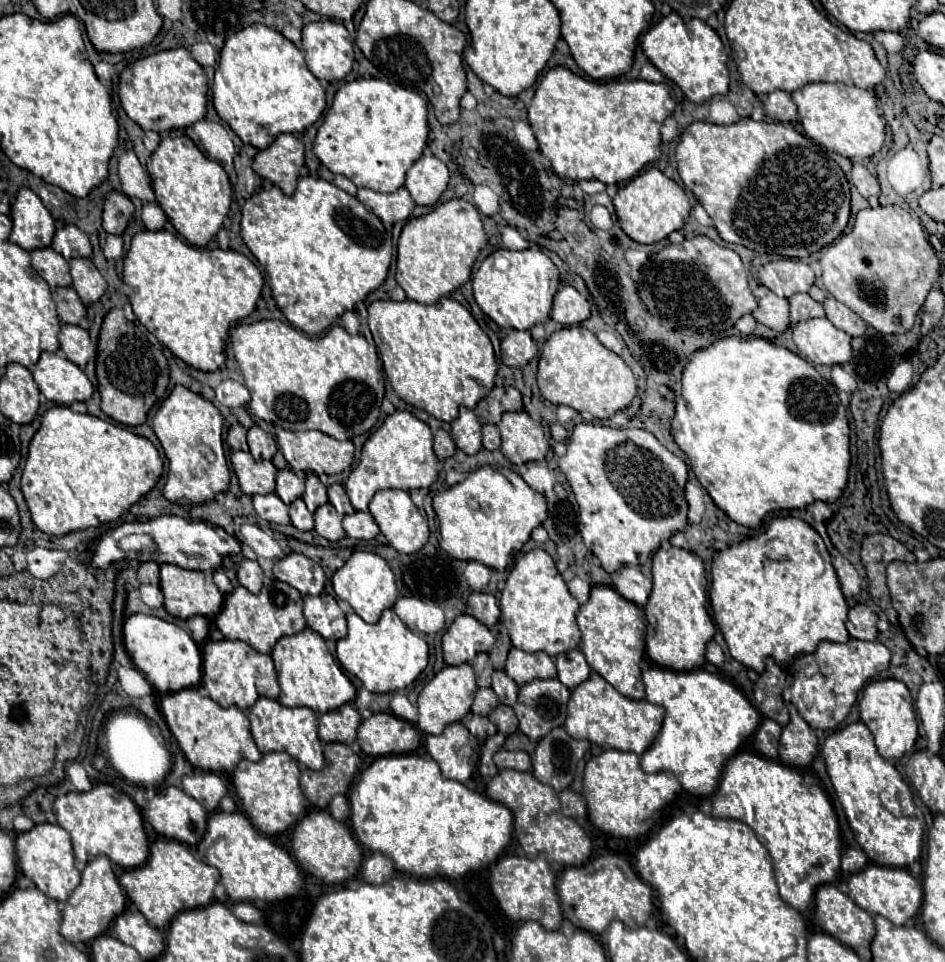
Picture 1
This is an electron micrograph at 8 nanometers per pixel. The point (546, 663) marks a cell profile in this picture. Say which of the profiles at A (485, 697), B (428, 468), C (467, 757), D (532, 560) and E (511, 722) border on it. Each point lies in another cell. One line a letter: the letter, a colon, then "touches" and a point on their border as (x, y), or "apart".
A: apart
B: apart
C: apart
D: touches (534, 652)
E: apart

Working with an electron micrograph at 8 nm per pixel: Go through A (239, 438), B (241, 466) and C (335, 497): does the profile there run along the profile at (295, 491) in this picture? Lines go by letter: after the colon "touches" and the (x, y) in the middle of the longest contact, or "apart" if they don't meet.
A: apart
B: touches (274, 481)
C: apart

